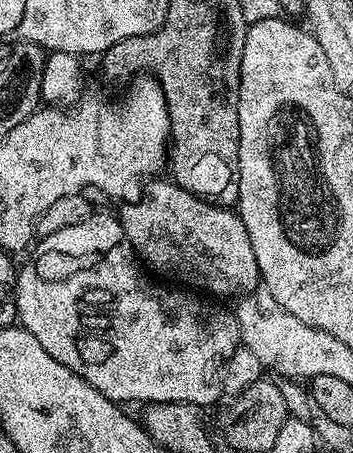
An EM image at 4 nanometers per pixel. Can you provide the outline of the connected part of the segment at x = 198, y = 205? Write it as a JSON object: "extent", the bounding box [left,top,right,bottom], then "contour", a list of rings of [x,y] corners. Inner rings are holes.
{"extent":[119,179,261,298],"contour":[[[150,179],[139,199],[126,203],[119,212],[123,234],[127,234],[134,253],[159,275],[166,276],[161,277],[166,281],[202,293],[240,298],[254,291],[261,275],[241,217],[232,207],[211,204],[172,179],[161,179]]]}

